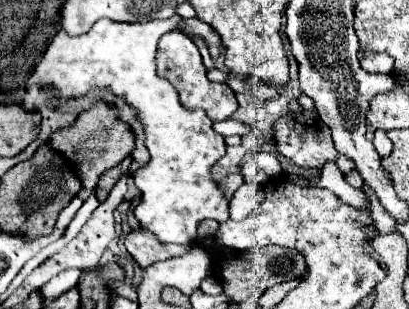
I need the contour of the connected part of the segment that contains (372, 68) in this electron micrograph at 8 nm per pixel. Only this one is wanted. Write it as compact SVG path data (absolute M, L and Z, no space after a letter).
M363 53L361 67L365 67L369 73L391 73L393 59L387 53Z

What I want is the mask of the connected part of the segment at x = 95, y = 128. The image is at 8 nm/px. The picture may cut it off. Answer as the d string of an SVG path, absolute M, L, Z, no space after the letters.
M99 101L93 109L79 115L73 127L53 133L49 137L49 147L63 155L71 163L71 167L75 167L83 189L95 189L101 173L111 167L117 167L133 151L135 145L131 129L117 121L115 111L109 105Z

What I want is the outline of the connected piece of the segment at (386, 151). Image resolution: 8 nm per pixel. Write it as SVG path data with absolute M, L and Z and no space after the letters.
M377 129L377 131L375 131L373 145L375 145L375 149L377 149L377 153L379 153L381 157L387 157L387 155L391 155L393 143L391 143L391 139L387 137L387 133L385 133L385 131L381 131L381 129Z

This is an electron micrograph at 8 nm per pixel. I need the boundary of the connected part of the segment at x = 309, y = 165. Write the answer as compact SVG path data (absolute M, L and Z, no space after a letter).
M297 97L297 103L301 105L301 113L289 113L287 117L281 117L273 125L273 141L275 147L279 149L281 155L285 155L291 163L303 169L313 169L319 171L323 163L333 162L339 165L343 173L349 173L355 169L355 163L347 159L345 155L337 153L334 142L332 141L331 132L322 121L319 121L319 115L315 113L315 105L309 97Z

